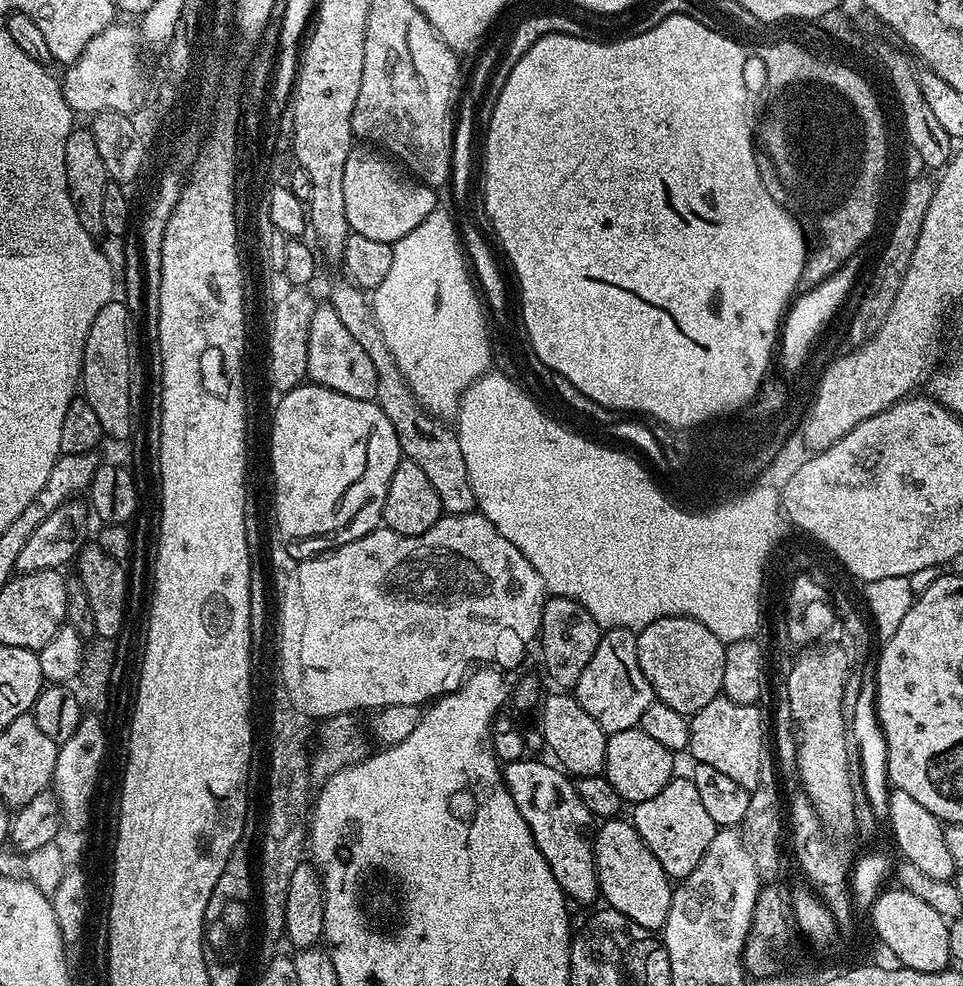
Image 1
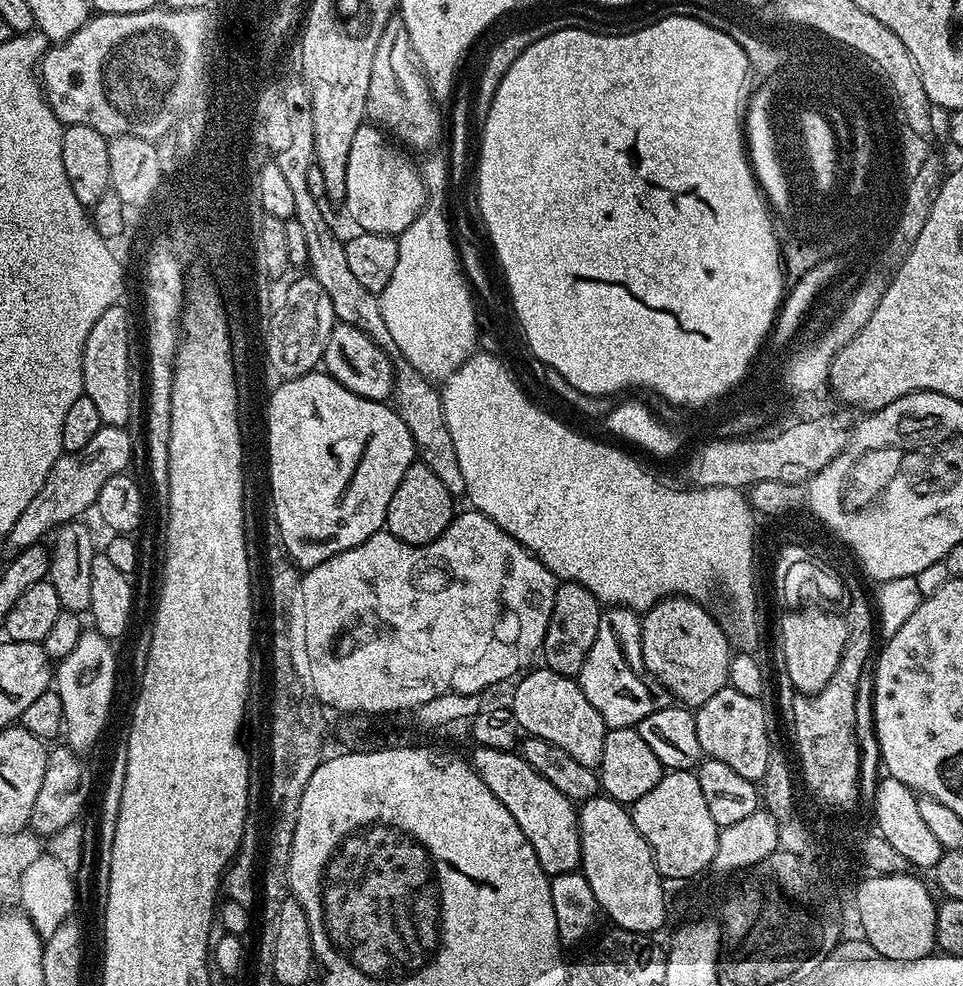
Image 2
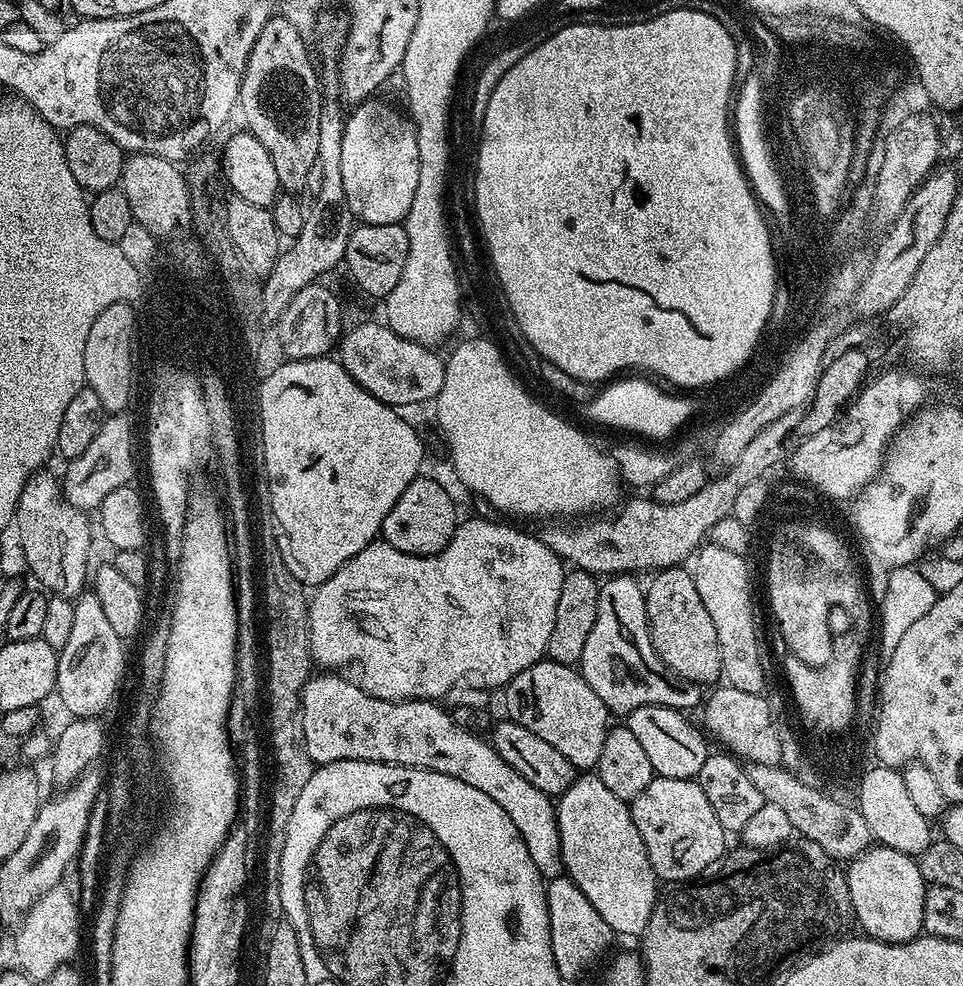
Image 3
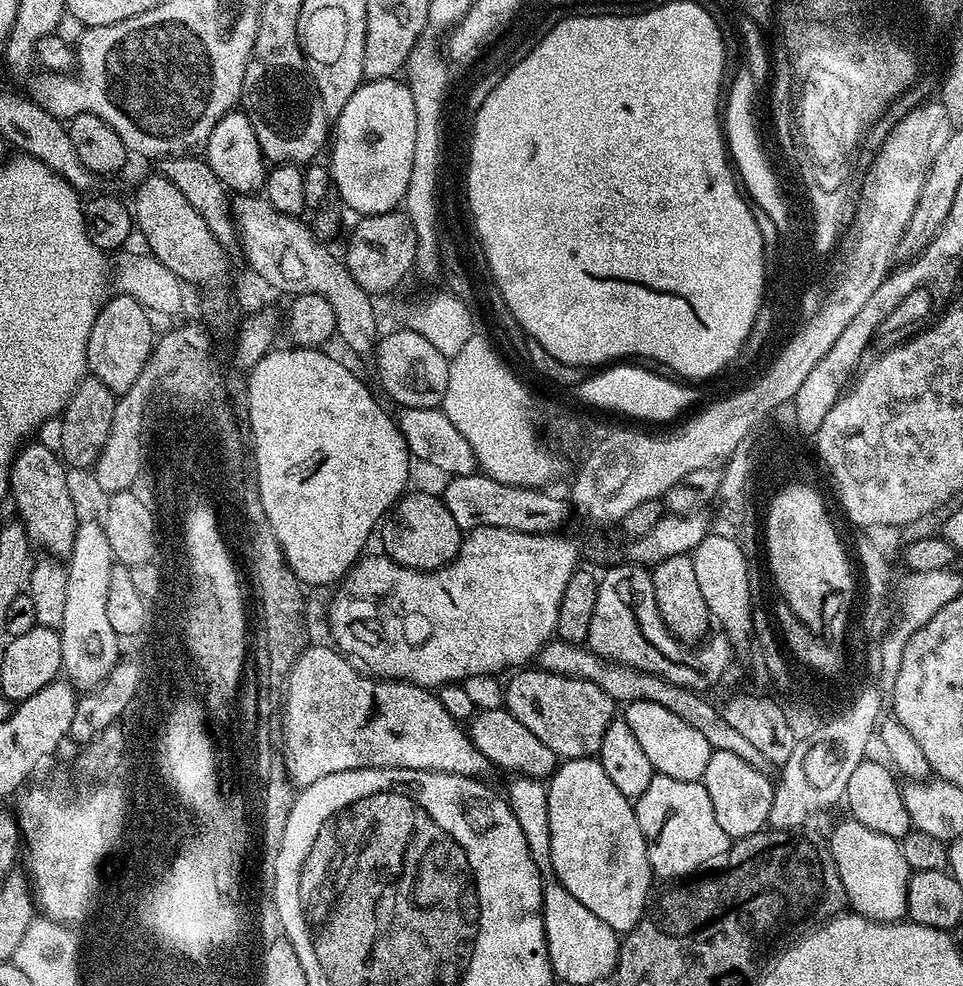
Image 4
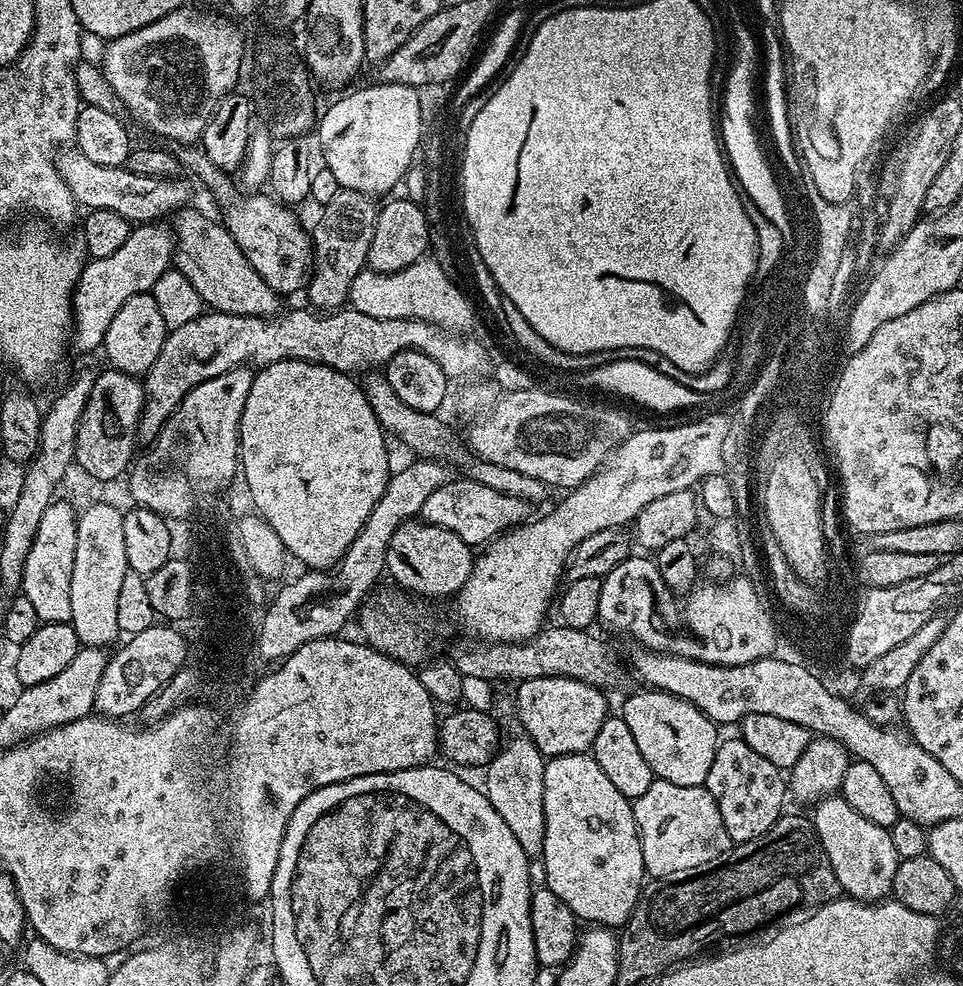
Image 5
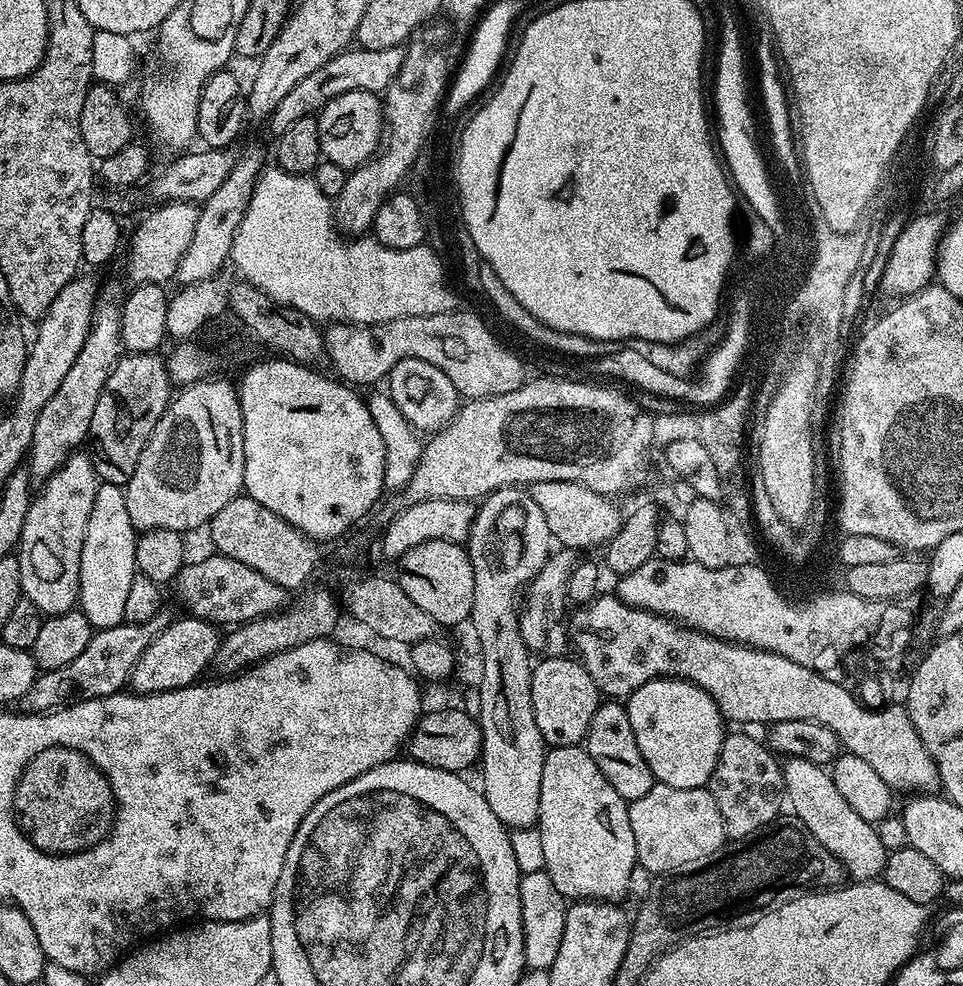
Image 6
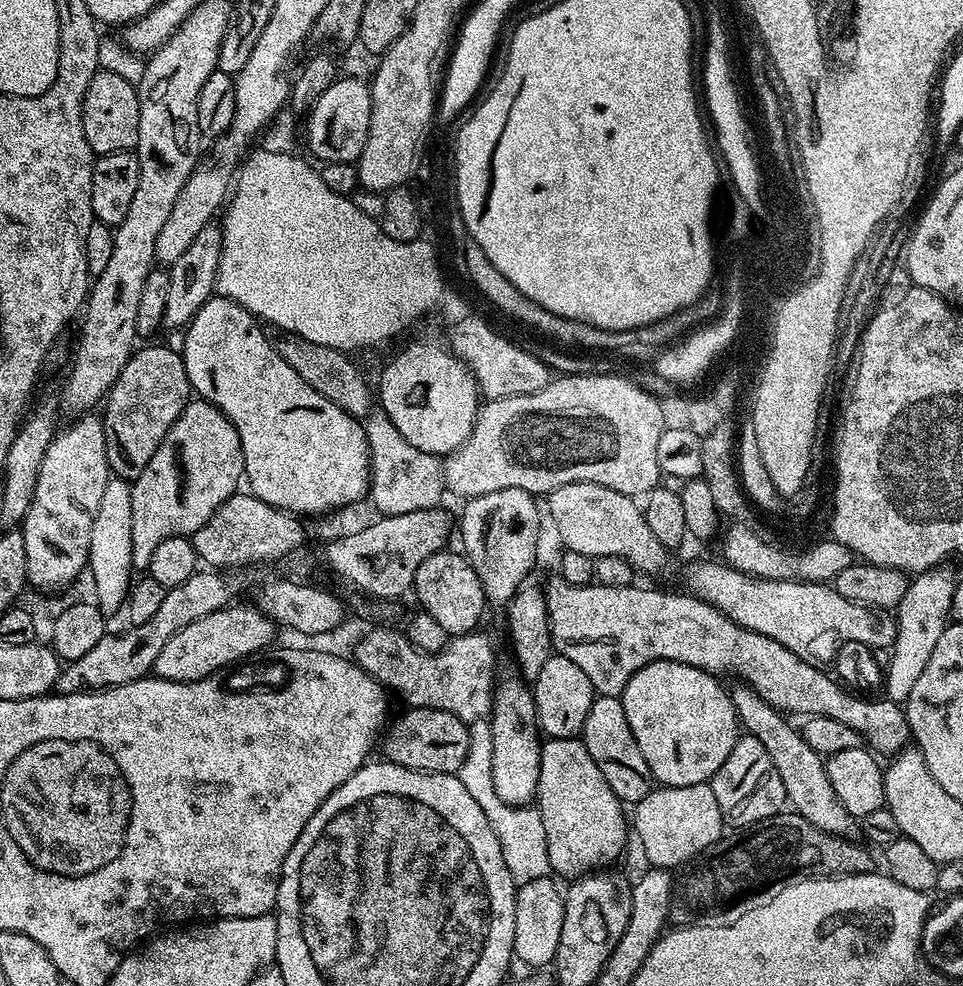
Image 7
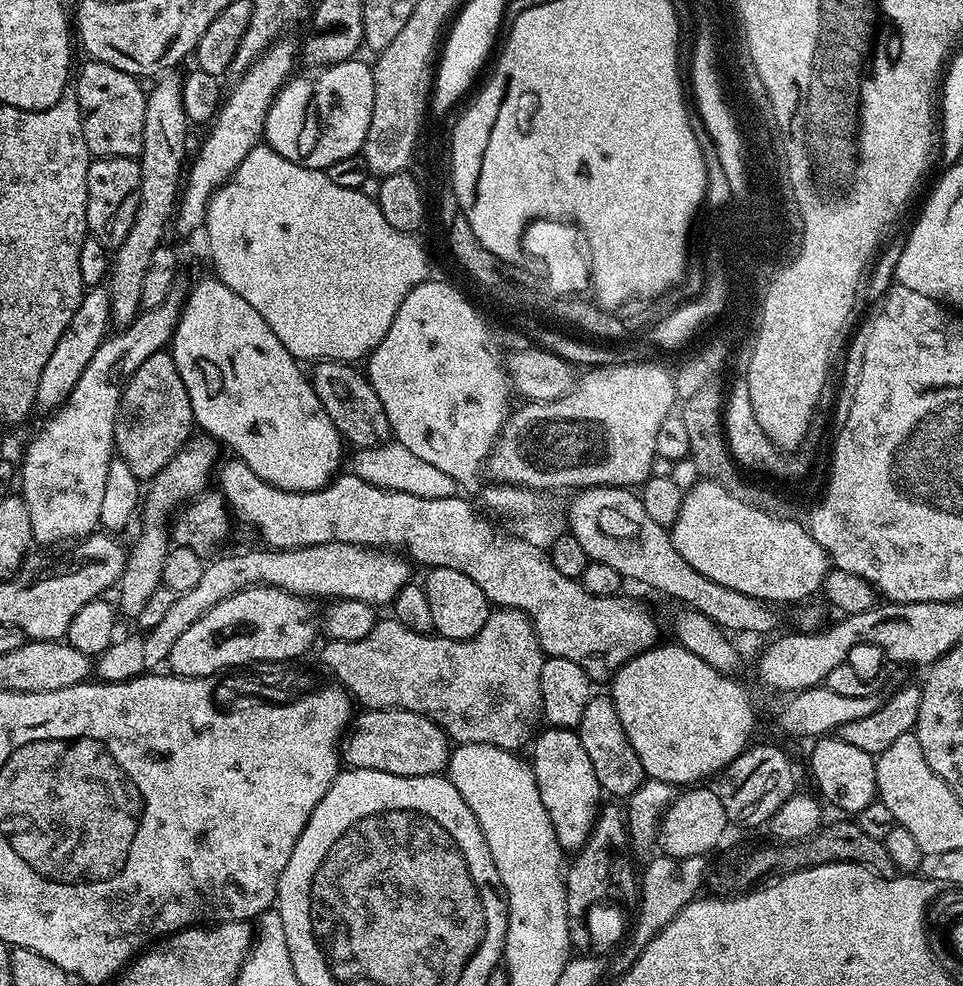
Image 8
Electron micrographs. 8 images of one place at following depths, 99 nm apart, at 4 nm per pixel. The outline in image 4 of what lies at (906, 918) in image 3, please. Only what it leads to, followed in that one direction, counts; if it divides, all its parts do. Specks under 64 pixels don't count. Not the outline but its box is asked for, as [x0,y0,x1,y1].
[830,818,910,924]

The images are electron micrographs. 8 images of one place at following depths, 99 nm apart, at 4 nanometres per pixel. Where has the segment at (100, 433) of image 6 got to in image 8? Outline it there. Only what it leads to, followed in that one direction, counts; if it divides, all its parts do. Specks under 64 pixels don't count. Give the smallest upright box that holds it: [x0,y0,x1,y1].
[115,351,194,482]

